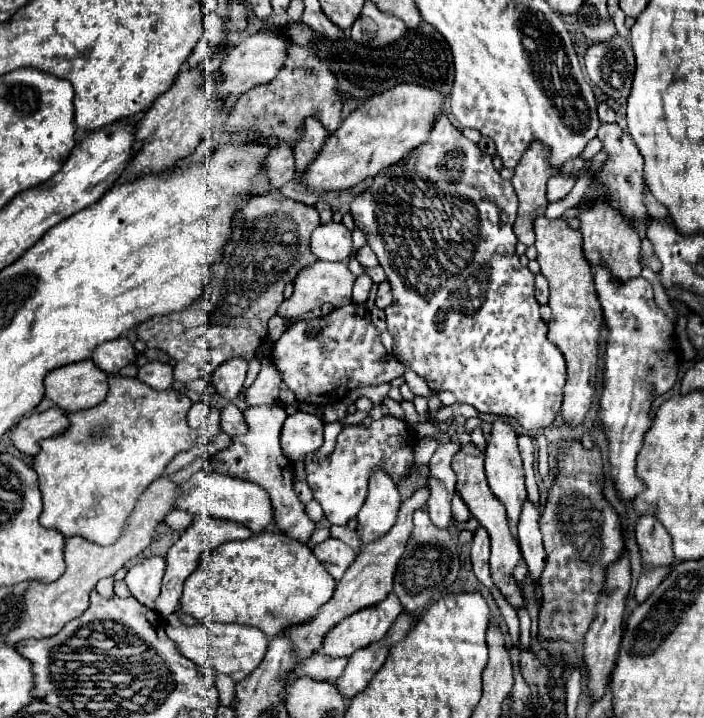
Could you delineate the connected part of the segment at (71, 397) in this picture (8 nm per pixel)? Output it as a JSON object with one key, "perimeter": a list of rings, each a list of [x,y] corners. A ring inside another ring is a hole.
{"perimeter":[[[91,360],[61,366],[61,368],[49,372],[45,376],[45,396],[49,400],[53,400],[59,408],[63,408],[65,412],[93,408],[93,406],[101,404],[107,398],[107,392],[109,392],[107,374],[97,364],[93,364]]]}

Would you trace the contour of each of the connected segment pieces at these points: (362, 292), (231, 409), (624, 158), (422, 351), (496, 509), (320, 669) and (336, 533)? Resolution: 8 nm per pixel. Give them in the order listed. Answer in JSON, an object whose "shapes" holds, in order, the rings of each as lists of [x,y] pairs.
{"shapes":[[[[367,273],[359,276],[353,286],[352,302],[357,305],[365,306],[373,282]]],[[[229,404],[221,412],[221,430],[225,430],[229,436],[243,436],[249,432],[245,416],[235,404]]],[[[601,124],[597,138],[603,142],[603,150],[607,152],[607,160],[597,168],[597,172],[589,172],[591,160],[583,160],[581,156],[567,160],[561,168],[559,174],[565,178],[581,178],[581,176],[591,176],[591,186],[595,196],[587,198],[577,206],[577,210],[589,210],[593,202],[601,196],[605,196],[615,210],[621,212],[621,216],[633,224],[633,222],[649,222],[649,212],[645,206],[645,184],[643,184],[643,156],[639,154],[633,138],[621,130],[619,124]]],[[[441,114],[439,120],[435,120],[435,128],[425,144],[415,148],[411,156],[405,156],[399,164],[393,164],[391,168],[385,168],[379,172],[379,176],[373,178],[373,184],[359,194],[351,202],[351,214],[357,224],[357,228],[363,230],[367,244],[377,254],[379,264],[383,266],[387,274],[387,282],[391,284],[395,302],[385,310],[387,314],[387,328],[393,336],[393,356],[413,372],[417,372],[429,388],[439,394],[443,390],[449,390],[457,396],[457,402],[471,404],[483,414],[495,414],[499,418],[513,418],[523,430],[533,432],[539,428],[547,428],[555,422],[561,402],[563,402],[563,386],[565,386],[565,358],[561,350],[547,338],[547,322],[539,316],[539,302],[535,298],[533,288],[533,272],[525,266],[521,266],[519,256],[515,254],[517,236],[513,232],[513,222],[517,216],[517,196],[513,192],[513,184],[509,180],[503,180],[499,172],[493,166],[491,156],[479,150],[477,144],[467,140],[459,128],[451,124],[451,120]]],[[[473,444],[461,446],[461,450],[453,456],[453,462],[451,462],[451,466],[457,474],[457,492],[467,502],[471,514],[489,532],[489,538],[491,538],[491,578],[493,578],[495,586],[499,588],[501,596],[519,612],[525,606],[525,600],[523,600],[523,594],[521,594],[517,580],[513,578],[513,570],[521,560],[521,550],[519,550],[519,544],[509,530],[507,516],[503,514],[505,512],[503,504],[499,504],[499,500],[495,500],[495,496],[491,494],[491,490],[487,486],[487,478],[483,472],[483,460],[485,460],[485,454],[479,448],[475,448]]],[[[315,652],[311,658],[303,660],[303,664],[299,664],[299,676],[311,676],[317,680],[337,680],[343,670],[347,668],[347,660],[349,658],[331,658],[323,652]]],[[[331,526],[331,536],[349,544],[353,550],[359,550],[359,538],[355,536],[355,530],[349,530],[347,526]]]]}

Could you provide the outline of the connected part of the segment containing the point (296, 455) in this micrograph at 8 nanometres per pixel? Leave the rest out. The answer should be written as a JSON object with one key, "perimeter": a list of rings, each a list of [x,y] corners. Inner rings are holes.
{"perimeter":[[[297,410],[287,416],[281,432],[283,452],[289,460],[299,460],[323,446],[323,420]]]}

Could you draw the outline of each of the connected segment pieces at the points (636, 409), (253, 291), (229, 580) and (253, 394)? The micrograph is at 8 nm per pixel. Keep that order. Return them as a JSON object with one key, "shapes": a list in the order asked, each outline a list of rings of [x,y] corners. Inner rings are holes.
{"shapes":[[[[607,268],[593,270],[595,288],[603,306],[605,324],[609,326],[607,354],[605,354],[605,382],[601,396],[599,424],[605,426],[609,438],[609,462],[615,488],[621,498],[633,500],[643,492],[645,484],[635,474],[635,458],[643,444],[643,434],[649,430],[649,408],[653,402],[651,392],[665,394],[673,388],[679,372],[679,352],[673,352],[673,324],[657,310],[653,302],[653,288],[645,278],[629,282],[615,282]]],[[[263,190],[251,196],[235,222],[225,256],[215,264],[203,296],[181,312],[155,316],[137,328],[137,336],[147,346],[161,348],[177,360],[175,378],[181,382],[211,376],[219,364],[235,356],[251,360],[267,338],[267,322],[277,314],[285,286],[295,282],[305,266],[317,262],[309,248],[311,232],[319,226],[319,214],[313,206],[291,200],[281,192]]],[[[261,532],[251,536],[243,542],[227,542],[211,552],[205,552],[195,572],[185,580],[183,596],[179,600],[179,606],[185,614],[191,614],[199,622],[235,622],[235,624],[249,624],[265,632],[265,636],[271,640],[275,632],[281,632],[287,626],[303,624],[319,612],[319,608],[333,596],[335,592],[335,580],[331,574],[319,564],[313,550],[283,532],[271,534]]],[[[263,362],[261,372],[257,380],[247,388],[245,398],[249,406],[259,406],[259,404],[277,404],[279,402],[279,390],[283,384],[281,372],[275,368],[273,362]]]]}

